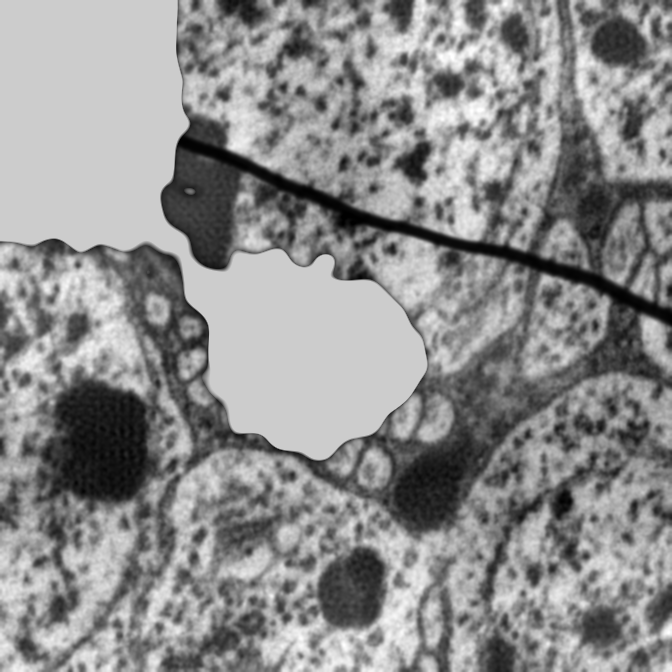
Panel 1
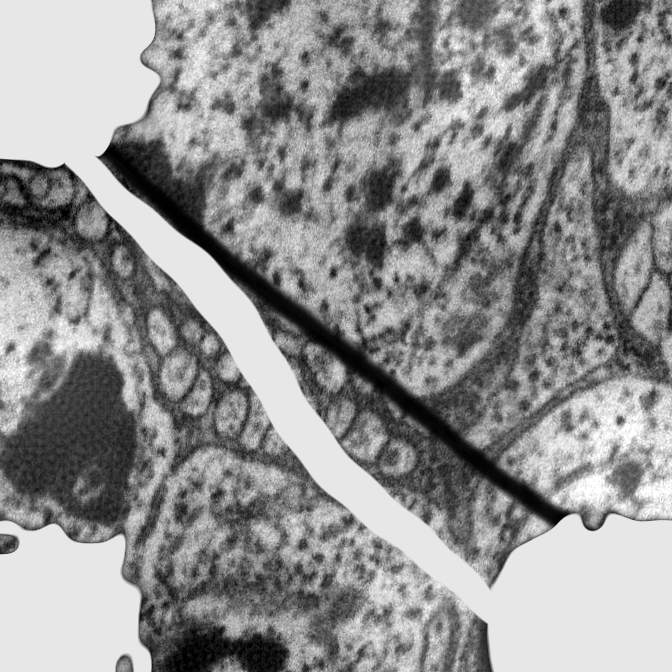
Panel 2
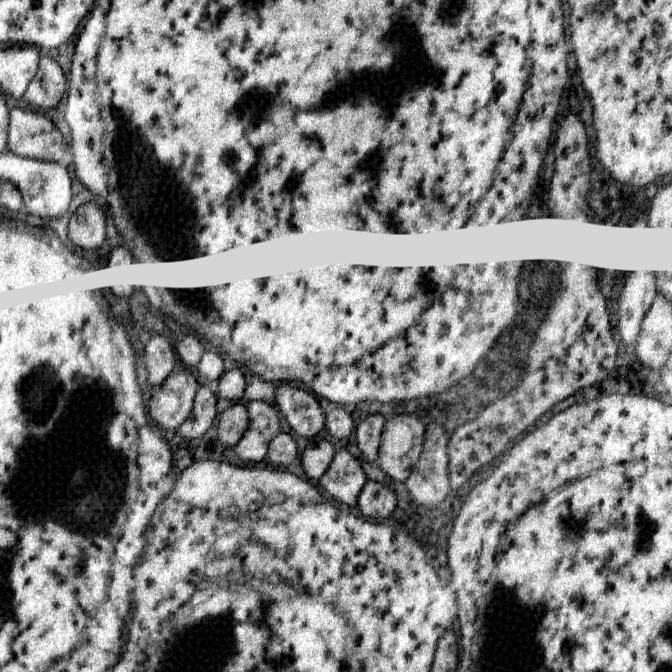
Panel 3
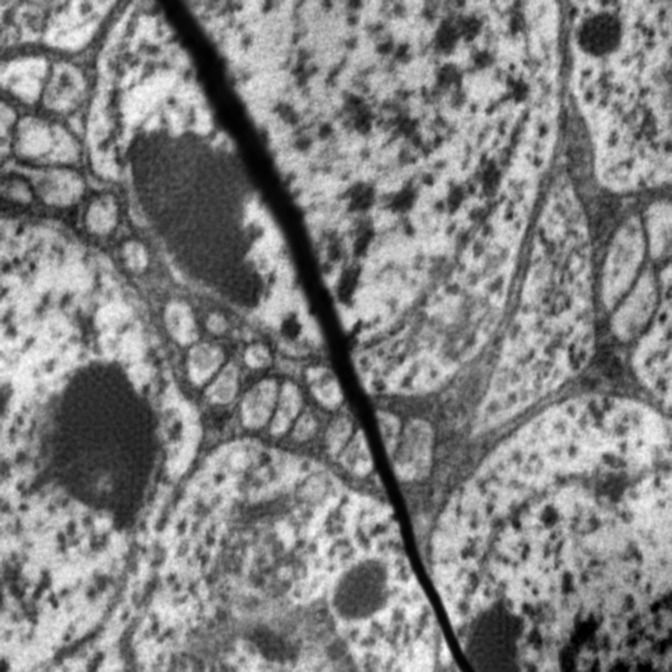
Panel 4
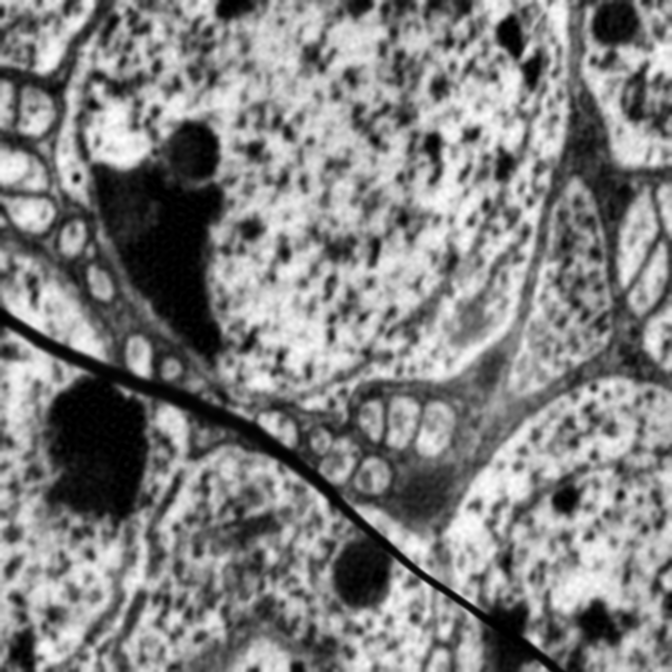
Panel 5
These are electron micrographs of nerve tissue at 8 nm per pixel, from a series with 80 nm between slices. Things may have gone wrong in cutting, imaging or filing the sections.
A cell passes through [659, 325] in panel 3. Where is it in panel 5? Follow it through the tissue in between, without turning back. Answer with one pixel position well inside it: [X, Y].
[647, 291]

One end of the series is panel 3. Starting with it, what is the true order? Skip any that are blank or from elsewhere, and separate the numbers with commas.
3, 2, 4, 5, 1

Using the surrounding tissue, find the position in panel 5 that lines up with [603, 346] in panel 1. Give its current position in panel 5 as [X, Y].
[602, 351]

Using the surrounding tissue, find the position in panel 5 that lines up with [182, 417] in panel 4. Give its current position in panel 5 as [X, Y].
[168, 420]

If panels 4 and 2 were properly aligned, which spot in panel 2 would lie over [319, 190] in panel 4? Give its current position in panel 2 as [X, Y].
[348, 177]

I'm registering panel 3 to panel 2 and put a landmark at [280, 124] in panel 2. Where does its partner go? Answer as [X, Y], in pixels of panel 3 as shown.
[268, 118]

